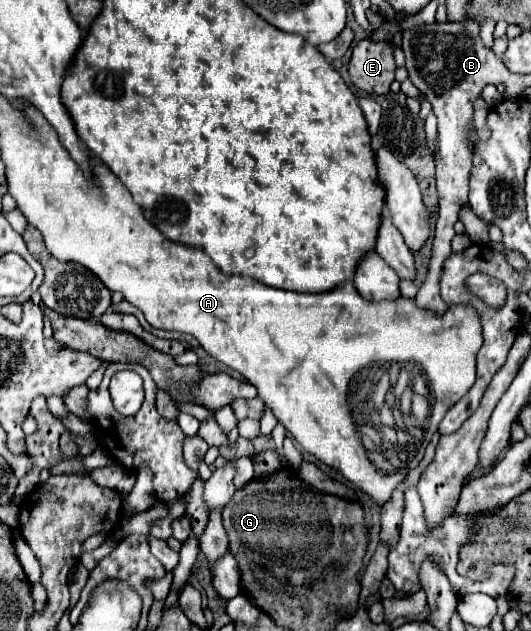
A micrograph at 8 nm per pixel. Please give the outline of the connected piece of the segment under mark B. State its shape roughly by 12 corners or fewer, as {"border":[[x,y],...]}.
{"border":[[480,25],[402,33],[412,83],[438,117],[438,221],[420,309],[442,315],[438,275],[468,201],[474,99],[500,79]]}

